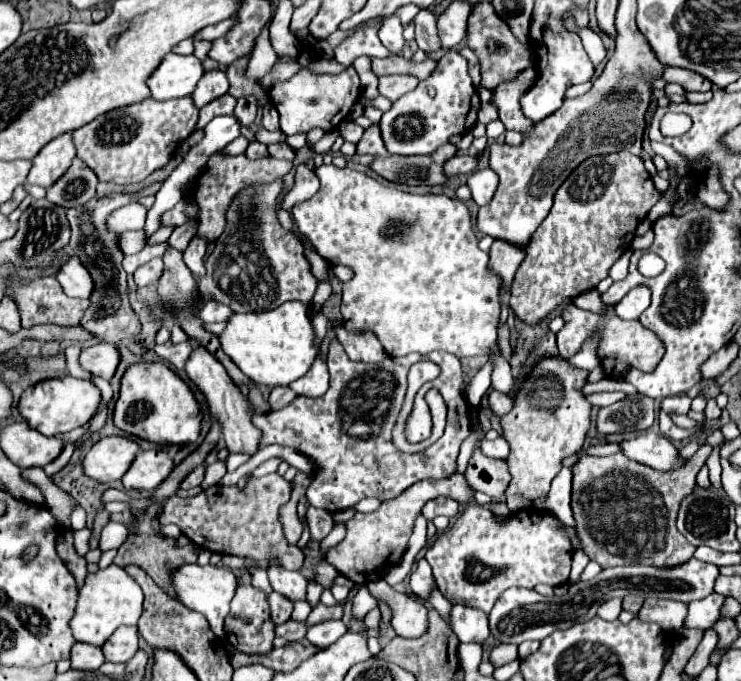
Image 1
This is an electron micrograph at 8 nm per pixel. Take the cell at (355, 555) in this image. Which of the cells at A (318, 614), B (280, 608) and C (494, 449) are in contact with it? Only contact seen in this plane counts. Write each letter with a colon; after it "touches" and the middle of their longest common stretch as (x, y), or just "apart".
A: apart
B: apart
C: apart

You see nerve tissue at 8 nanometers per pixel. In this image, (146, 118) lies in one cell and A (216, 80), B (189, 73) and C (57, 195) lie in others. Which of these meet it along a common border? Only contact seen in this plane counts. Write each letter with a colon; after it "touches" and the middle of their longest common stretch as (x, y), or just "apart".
A: touches (193, 101)
B: touches (170, 98)
C: touches (89, 168)

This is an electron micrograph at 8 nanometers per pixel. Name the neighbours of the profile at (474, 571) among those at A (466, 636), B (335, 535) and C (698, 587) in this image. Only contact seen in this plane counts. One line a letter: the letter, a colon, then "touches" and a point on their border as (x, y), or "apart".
A: touches (471, 607)
B: apart
C: touches (505, 590)

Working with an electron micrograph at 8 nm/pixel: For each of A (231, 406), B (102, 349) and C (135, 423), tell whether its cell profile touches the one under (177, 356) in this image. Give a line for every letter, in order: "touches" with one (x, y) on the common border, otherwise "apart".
A: touches (187, 359)
B: apart
C: touches (168, 364)

